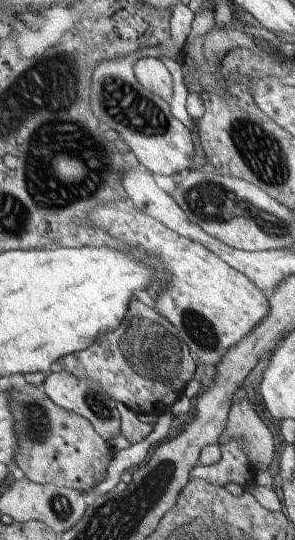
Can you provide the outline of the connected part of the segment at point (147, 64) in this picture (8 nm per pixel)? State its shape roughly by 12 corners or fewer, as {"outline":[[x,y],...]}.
{"outline":[[138,59],[142,86],[170,103],[172,75],[160,59]]}

